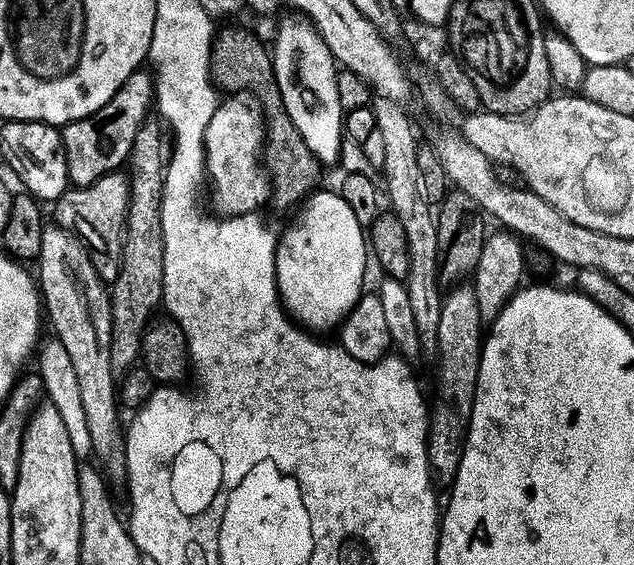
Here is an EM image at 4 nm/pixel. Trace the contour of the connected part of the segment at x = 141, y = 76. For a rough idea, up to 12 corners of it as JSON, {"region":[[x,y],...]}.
{"region":[[133,73],[87,119],[64,126],[69,180],[82,189],[133,154],[155,105]]}

